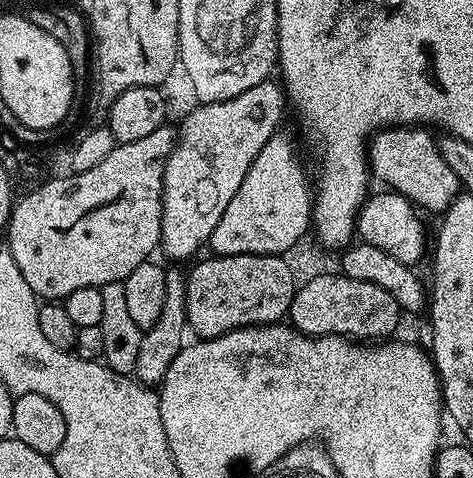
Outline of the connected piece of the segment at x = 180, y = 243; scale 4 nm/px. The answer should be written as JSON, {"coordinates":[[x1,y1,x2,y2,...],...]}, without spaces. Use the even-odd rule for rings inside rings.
{"coordinates":[[274,79,263,81,250,87,234,99,215,101,212,104,202,103,195,106,178,127,176,144,167,159,164,172,164,194,162,195,162,231,160,232,159,248,164,249,172,261,183,263,187,257,195,258,201,248,207,246,210,235,214,235,214,227,218,227,218,219,226,211,230,199,242,187,242,179,246,179,246,171,257,157,258,152,269,142,277,129,288,101,283,86]]}

